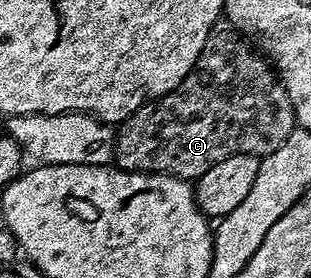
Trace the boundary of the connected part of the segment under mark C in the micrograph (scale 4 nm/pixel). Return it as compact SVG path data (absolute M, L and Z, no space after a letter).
M221 16L210 28L210 36L206 36L194 68L182 84L161 98L152 99L115 127L114 162L119 169L134 174L173 174L175 178L195 180L230 156L254 154L259 159L266 157L286 144L286 136L295 129L294 108L280 77L268 59L249 45L245 35L236 30L227 17Z

